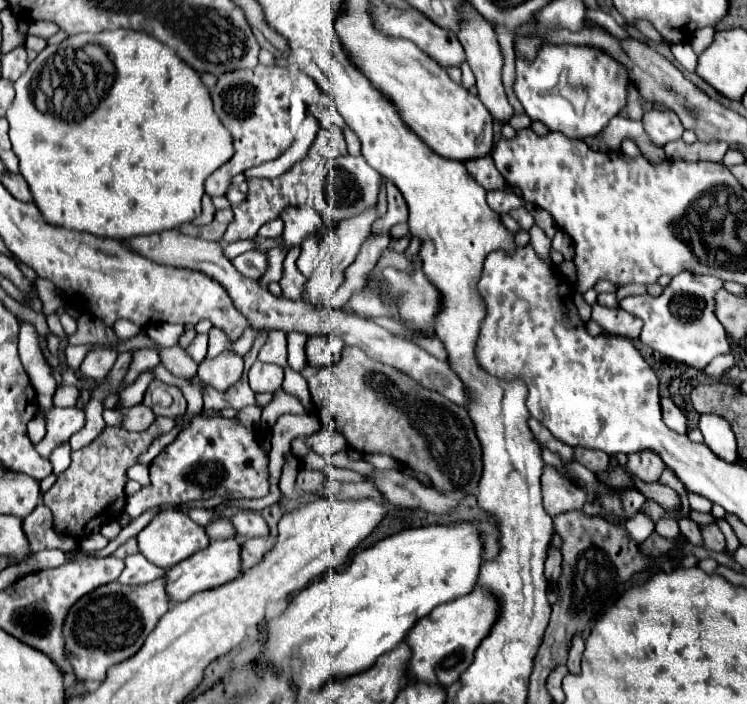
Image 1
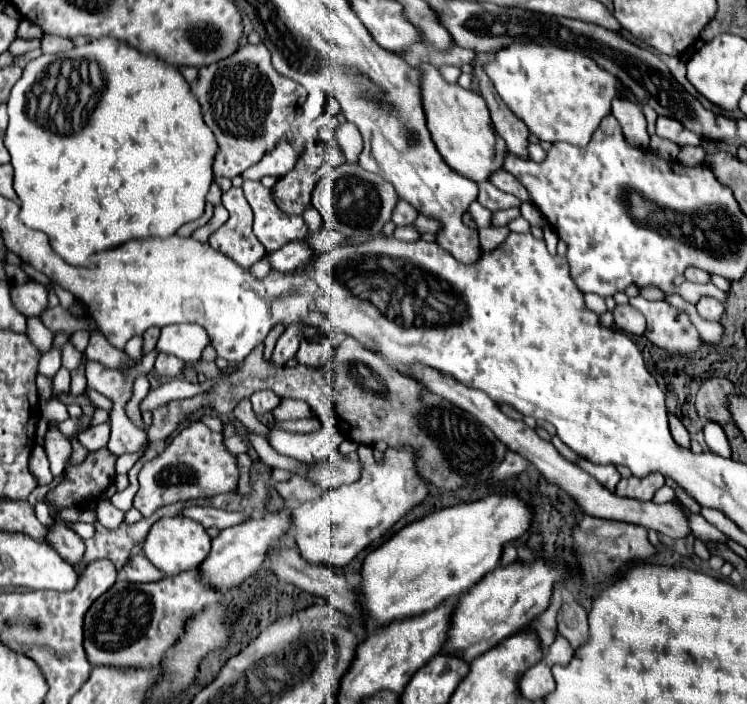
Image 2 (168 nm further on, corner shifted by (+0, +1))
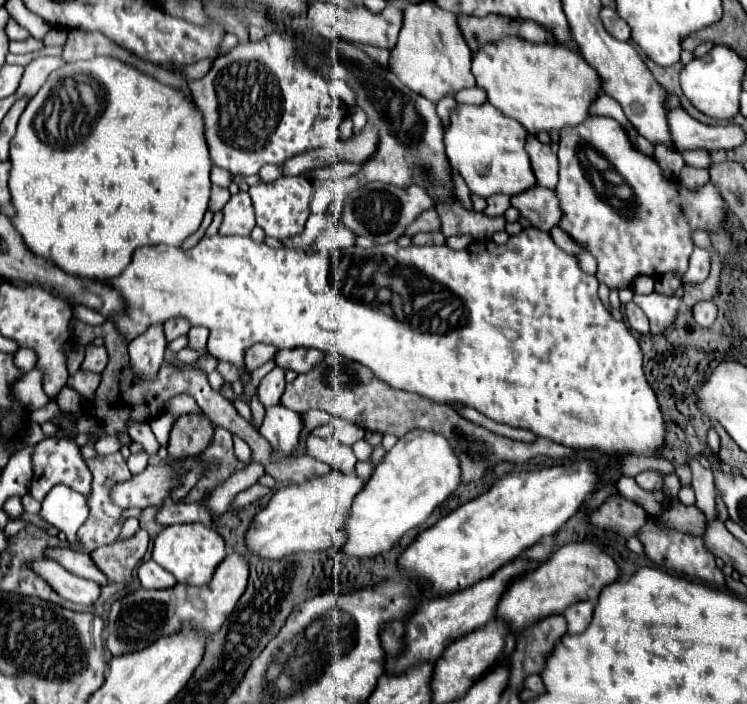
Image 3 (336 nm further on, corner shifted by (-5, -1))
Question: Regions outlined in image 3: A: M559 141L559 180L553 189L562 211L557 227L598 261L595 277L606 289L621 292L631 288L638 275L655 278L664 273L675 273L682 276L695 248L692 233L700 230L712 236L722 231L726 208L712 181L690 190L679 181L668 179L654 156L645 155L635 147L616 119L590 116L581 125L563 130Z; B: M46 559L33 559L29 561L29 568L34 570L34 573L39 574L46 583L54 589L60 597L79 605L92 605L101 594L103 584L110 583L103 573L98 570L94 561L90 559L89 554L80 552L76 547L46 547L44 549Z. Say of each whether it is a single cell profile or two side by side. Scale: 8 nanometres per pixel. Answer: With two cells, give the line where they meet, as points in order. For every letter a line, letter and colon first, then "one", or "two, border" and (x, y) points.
A: one
B: two, border (46, 558), (56, 560), (68, 570), (94, 580), (101, 585)

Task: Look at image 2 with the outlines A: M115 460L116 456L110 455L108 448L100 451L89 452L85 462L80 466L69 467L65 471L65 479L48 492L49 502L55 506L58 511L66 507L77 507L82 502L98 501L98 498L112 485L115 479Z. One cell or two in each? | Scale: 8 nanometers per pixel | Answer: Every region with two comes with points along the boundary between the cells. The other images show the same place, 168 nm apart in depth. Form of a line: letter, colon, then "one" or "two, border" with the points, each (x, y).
A: one

